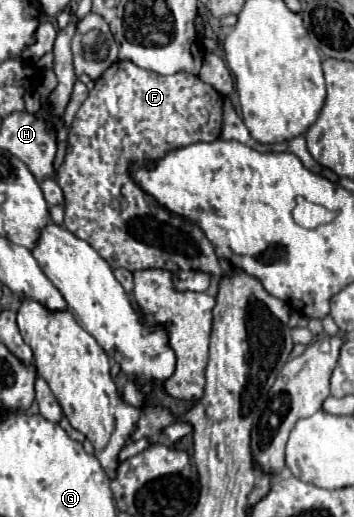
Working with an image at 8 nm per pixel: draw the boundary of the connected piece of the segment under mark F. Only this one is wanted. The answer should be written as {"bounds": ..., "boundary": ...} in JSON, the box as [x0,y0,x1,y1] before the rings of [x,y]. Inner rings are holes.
{"bounds":[57,60,223,276],"boundary":[[[119,60],[109,66],[77,110],[69,130],[67,156],[57,170],[57,184],[65,192],[65,228],[91,244],[111,268],[127,268],[131,272],[143,268],[161,268],[171,272],[203,270],[211,276],[221,276],[223,268],[203,230],[189,218],[163,208],[153,196],[143,192],[131,176],[131,172],[141,166],[153,168],[157,160],[171,150],[195,142],[217,140],[221,136],[221,118],[223,96],[199,76],[187,72],[161,76],[151,70],[143,70],[129,60]]]}

